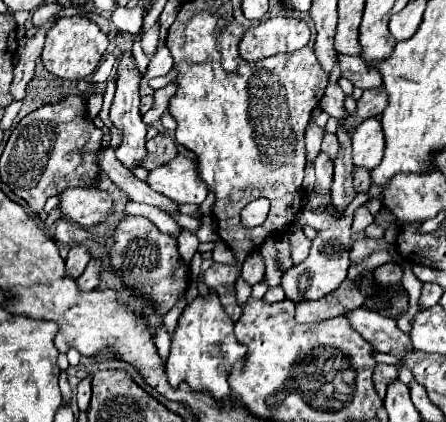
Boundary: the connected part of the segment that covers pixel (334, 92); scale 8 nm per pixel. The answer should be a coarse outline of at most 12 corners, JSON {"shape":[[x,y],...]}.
{"shape":[[337,84],[325,90],[325,102],[321,108],[335,116],[345,118],[343,90]]}

